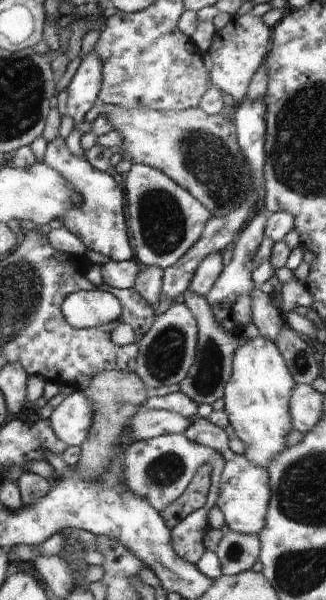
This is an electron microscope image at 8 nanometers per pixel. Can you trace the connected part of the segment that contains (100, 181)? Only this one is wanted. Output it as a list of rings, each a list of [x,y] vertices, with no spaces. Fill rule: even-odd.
[[[56,136],[55,140],[47,143],[47,148],[44,154],[43,162],[51,168],[59,171],[68,181],[68,183],[81,193],[83,200],[80,206],[73,206],[60,220],[64,223],[64,227],[74,233],[82,240],[87,250],[98,251],[106,257],[110,257],[115,262],[124,260],[132,260],[132,247],[128,241],[128,233],[126,233],[126,219],[124,219],[124,193],[120,187],[116,187],[114,179],[107,173],[94,169],[90,162],[84,156],[72,153],[61,136]]]

